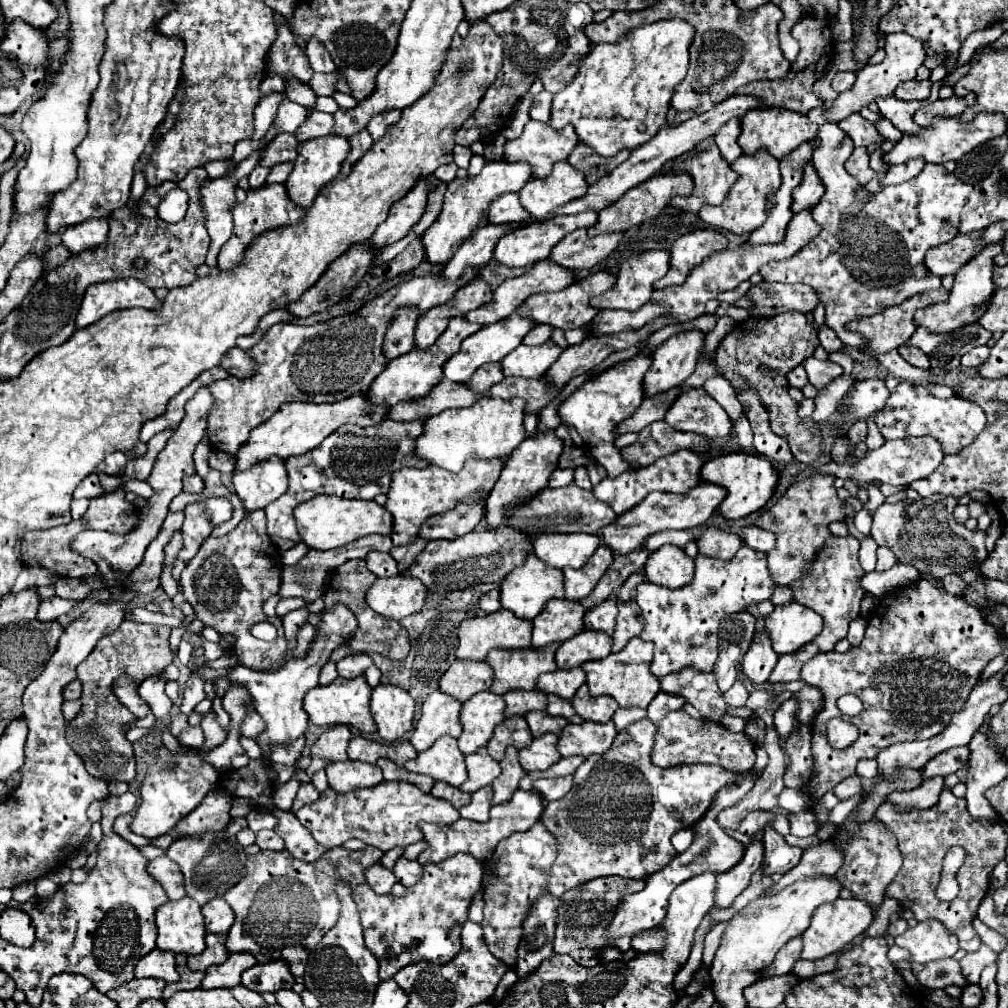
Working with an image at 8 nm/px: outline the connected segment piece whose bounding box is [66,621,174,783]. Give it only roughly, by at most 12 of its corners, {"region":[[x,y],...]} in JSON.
{"region":[[134,621],[78,665],[82,711],[66,739],[104,781],[136,777],[114,677],[142,683],[174,655],[170,627]]}

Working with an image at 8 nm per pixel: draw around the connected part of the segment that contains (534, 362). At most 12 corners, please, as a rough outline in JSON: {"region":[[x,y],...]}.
{"region":[[548,339],[502,359],[504,375],[542,377],[564,349]]}

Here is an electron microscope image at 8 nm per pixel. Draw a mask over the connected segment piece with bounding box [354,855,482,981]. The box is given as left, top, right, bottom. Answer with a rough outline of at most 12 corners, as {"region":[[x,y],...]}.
{"region":[[482,863],[424,865],[404,897],[354,891],[380,979],[460,951]]}

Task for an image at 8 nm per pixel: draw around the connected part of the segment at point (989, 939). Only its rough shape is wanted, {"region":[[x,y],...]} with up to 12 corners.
{"region":[[974,921],[974,929],[996,953],[1002,953],[1006,939],[986,927],[982,921]]}

